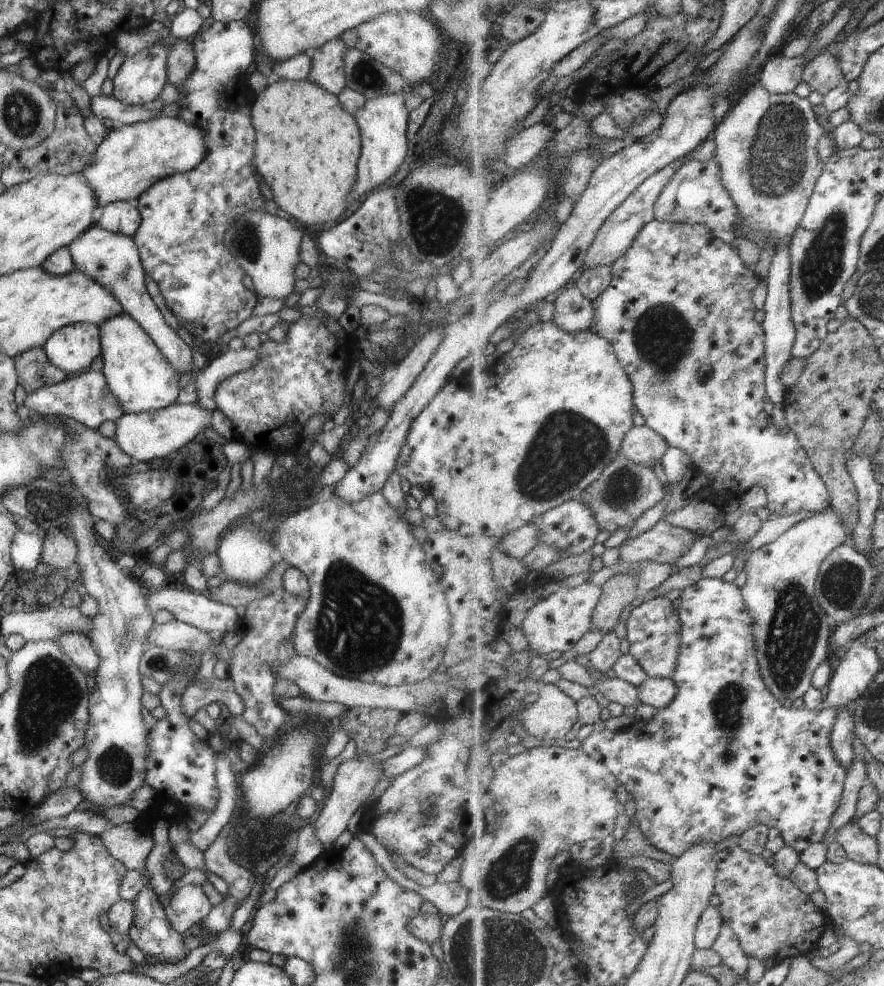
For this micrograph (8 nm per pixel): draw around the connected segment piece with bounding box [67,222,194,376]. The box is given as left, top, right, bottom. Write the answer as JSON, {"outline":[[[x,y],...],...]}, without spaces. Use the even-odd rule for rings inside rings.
{"outline":[[[94,222],[79,236],[76,236],[67,248],[74,264],[74,270],[86,274],[91,280],[99,283],[117,300],[123,312],[127,313],[151,337],[177,376],[190,374],[191,369],[194,368],[191,363],[193,350],[163,321],[159,308],[149,297],[145,284],[143,284],[145,272],[132,237],[106,231]]]}

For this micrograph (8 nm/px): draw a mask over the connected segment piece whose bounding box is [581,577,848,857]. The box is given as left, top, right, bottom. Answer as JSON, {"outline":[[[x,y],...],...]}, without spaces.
{"outline":[[[702,577],[696,583],[686,587],[680,596],[678,613],[682,622],[680,630],[680,655],[678,668],[671,679],[677,685],[678,693],[675,700],[663,710],[660,710],[655,718],[649,721],[635,721],[623,730],[593,732],[582,741],[581,748],[594,759],[601,761],[618,778],[625,790],[632,796],[636,806],[635,816],[638,818],[643,834],[649,842],[659,850],[669,853],[671,856],[681,856],[690,846],[704,842],[717,843],[725,840],[727,836],[736,834],[741,836],[746,830],[754,826],[764,824],[769,828],[777,828],[782,832],[787,845],[796,849],[801,854],[813,843],[820,843],[826,837],[826,830],[831,826],[833,815],[839,810],[843,800],[844,784],[847,771],[838,761],[832,746],[832,730],[834,729],[840,710],[835,707],[827,707],[822,711],[793,708],[787,709],[781,705],[774,694],[770,694],[770,688],[763,680],[756,654],[754,641],[754,620],[749,612],[746,600],[742,595],[742,587],[733,583],[724,582],[723,579],[708,579]]]}

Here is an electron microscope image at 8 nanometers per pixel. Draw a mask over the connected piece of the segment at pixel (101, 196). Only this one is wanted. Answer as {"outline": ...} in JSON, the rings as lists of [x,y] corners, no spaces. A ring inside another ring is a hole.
{"outline":[[[153,117],[146,121],[127,123],[107,130],[106,135],[98,140],[96,149],[91,155],[91,160],[82,166],[80,178],[91,187],[93,191],[96,208],[113,201],[134,201],[156,179],[166,176],[178,175],[198,166],[205,152],[205,131],[201,127],[190,125],[177,117]]]}

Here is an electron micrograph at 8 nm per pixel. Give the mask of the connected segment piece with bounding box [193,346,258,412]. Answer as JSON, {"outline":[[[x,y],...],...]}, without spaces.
{"outline":[[[243,347],[236,351],[227,351],[208,360],[207,364],[193,377],[196,388],[196,405],[206,411],[216,409],[214,390],[224,378],[249,368],[258,361],[255,349]]]}

